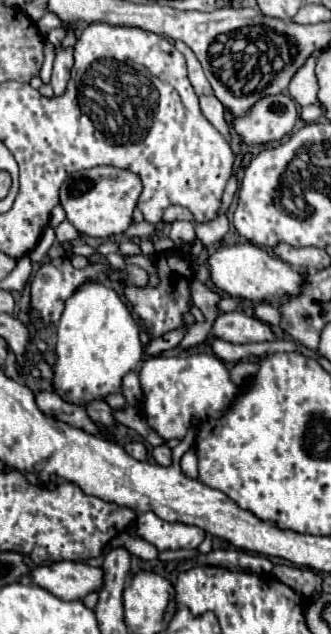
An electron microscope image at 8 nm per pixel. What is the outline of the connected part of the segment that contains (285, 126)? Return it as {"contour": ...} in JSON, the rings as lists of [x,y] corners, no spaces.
{"contour":[[[279,93],[257,101],[245,117],[235,117],[235,129],[245,145],[265,145],[281,141],[283,135],[291,133],[297,119],[299,111],[295,101]]]}

